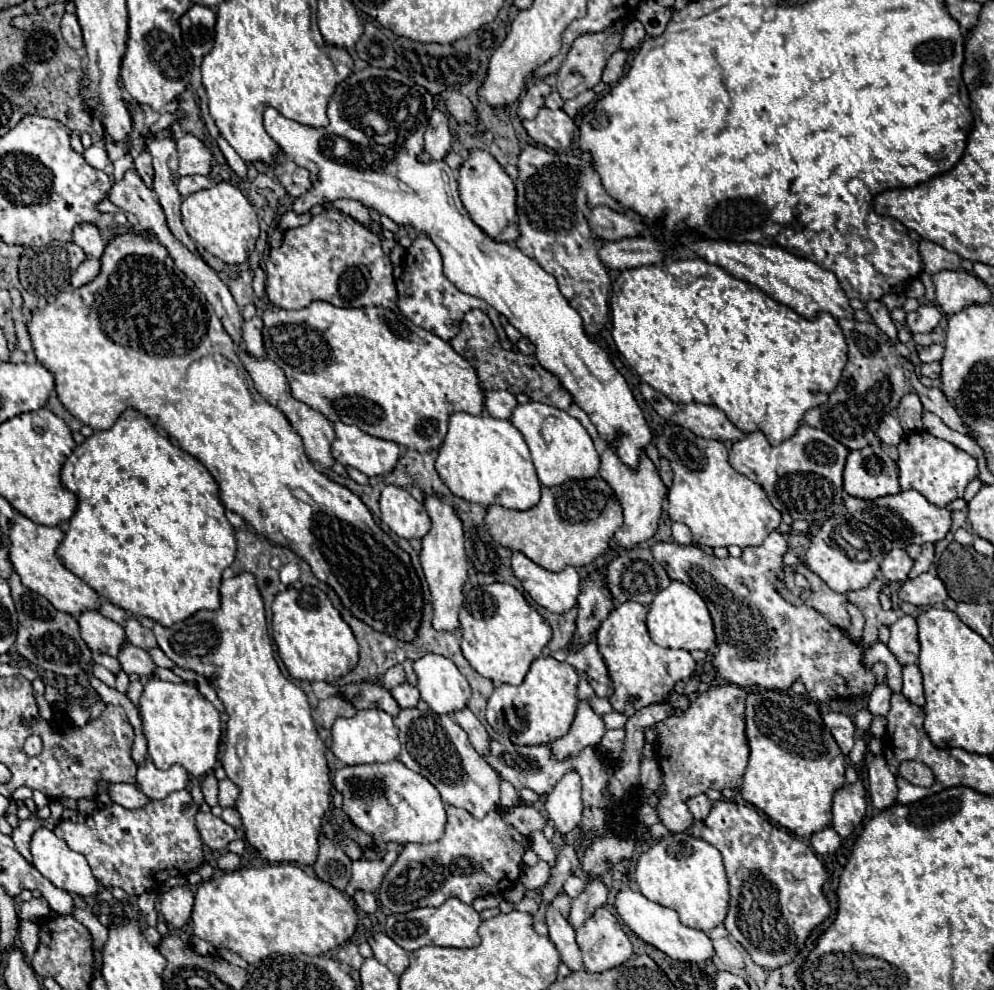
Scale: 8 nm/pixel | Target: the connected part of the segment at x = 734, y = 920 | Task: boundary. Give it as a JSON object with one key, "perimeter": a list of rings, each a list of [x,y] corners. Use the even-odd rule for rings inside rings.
{"perimeter":[[[720,800],[712,806],[704,820],[702,840],[716,846],[724,858],[730,882],[730,910],[724,926],[730,936],[766,970],[790,964],[812,930],[832,914],[822,892],[828,872],[816,852],[790,832],[774,826],[754,806],[732,800]]]}

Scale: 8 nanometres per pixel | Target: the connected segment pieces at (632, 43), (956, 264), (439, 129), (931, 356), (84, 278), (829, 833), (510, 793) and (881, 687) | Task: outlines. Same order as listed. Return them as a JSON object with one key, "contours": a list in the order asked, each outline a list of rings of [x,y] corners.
{"contours":[[[[634,20],[634,22],[630,22],[628,26],[626,26],[626,32],[624,32],[624,38],[622,38],[622,50],[634,50],[634,48],[638,48],[640,46],[640,42],[646,38],[646,30],[644,30],[644,26],[638,22],[638,20]]],[[[930,240],[920,242],[920,256],[924,260],[924,270],[928,274],[936,274],[940,270],[960,270],[960,256],[948,252],[946,248]]],[[[434,110],[430,118],[430,126],[424,134],[424,154],[422,160],[440,160],[450,152],[452,132],[450,132],[450,118],[448,114]]],[[[930,344],[930,346],[926,346],[926,348],[920,348],[918,356],[920,356],[922,362],[942,360],[942,356],[944,356],[944,346],[942,346],[942,344]]],[[[86,258],[86,260],[80,264],[80,268],[74,272],[74,276],[72,276],[72,286],[74,286],[74,288],[80,288],[80,286],[92,282],[92,280],[98,276],[98,272],[100,272],[100,260],[96,260],[96,258]]],[[[830,826],[812,836],[812,848],[818,854],[834,854],[840,848],[840,836]]],[[[500,780],[500,788],[502,788],[502,796],[500,796],[502,806],[516,806],[516,802],[520,800],[518,790],[512,784],[508,784],[506,780]]],[[[878,684],[874,688],[874,692],[870,694],[870,700],[868,700],[868,710],[874,714],[874,716],[886,716],[888,714],[888,708],[890,708],[890,688],[888,684]]]]}

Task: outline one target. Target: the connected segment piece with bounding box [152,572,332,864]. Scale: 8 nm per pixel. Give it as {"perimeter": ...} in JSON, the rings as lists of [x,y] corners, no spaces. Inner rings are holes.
{"perimeter":[[[250,572],[224,578],[222,604],[218,610],[200,610],[170,628],[164,628],[156,622],[152,630],[164,654],[180,668],[190,668],[210,678],[218,698],[226,706],[230,720],[224,732],[226,752],[222,756],[222,766],[228,778],[240,788],[236,810],[242,816],[242,828],[246,832],[248,844],[256,848],[258,854],[268,862],[314,864],[318,856],[318,834],[322,818],[330,806],[330,770],[324,756],[324,742],[318,736],[306,694],[280,672],[278,662],[274,660],[266,626],[264,600],[256,586],[256,578]],[[240,734],[246,736],[244,750],[236,748]]]}

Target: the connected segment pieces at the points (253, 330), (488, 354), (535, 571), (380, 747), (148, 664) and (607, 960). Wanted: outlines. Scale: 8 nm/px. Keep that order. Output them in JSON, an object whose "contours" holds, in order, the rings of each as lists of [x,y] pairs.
{"contours":[[[[256,316],[242,326],[242,348],[254,356],[254,358],[264,358],[264,346],[262,346],[262,320]]],[[[470,310],[464,316],[462,328],[460,332],[448,342],[460,356],[464,356],[466,360],[472,360],[480,386],[484,390],[508,390],[512,394],[526,394],[528,398],[542,402],[542,404],[552,404],[560,410],[568,410],[572,404],[572,396],[568,390],[564,390],[564,386],[560,384],[560,380],[548,372],[546,368],[540,366],[540,362],[534,356],[524,356],[520,352],[508,352],[502,348],[496,330],[492,328],[490,318],[482,312],[482,310]]],[[[514,552],[512,570],[534,602],[546,610],[562,614],[576,604],[580,594],[580,576],[576,568],[566,566],[562,572],[550,572],[534,564],[522,552]]],[[[380,708],[358,710],[356,716],[338,718],[332,724],[332,752],[344,764],[372,764],[372,762],[392,762],[398,758],[400,742],[398,728],[392,722],[392,716]]],[[[126,644],[120,654],[118,654],[118,660],[122,664],[122,670],[126,674],[136,674],[136,676],[146,676],[146,678],[152,678],[154,676],[154,670],[156,670],[156,664],[152,660],[152,656],[148,654],[148,650],[142,650],[142,648],[136,648],[132,644]]],[[[596,908],[596,914],[576,930],[576,942],[588,972],[610,970],[632,956],[632,942],[608,908]]]]}

